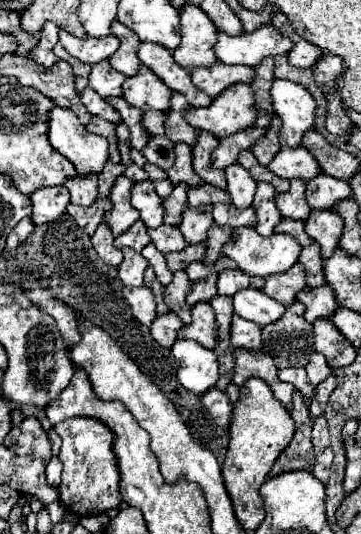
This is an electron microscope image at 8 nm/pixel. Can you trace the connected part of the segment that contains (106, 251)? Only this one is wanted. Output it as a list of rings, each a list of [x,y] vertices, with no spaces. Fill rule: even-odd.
[[[101,223],[95,231],[95,235],[91,237],[91,241],[93,241],[93,247],[99,253],[99,257],[105,263],[109,263],[111,267],[117,267],[123,261],[123,253],[119,249],[115,249],[115,245],[113,245],[113,235],[111,235],[109,225]]]

